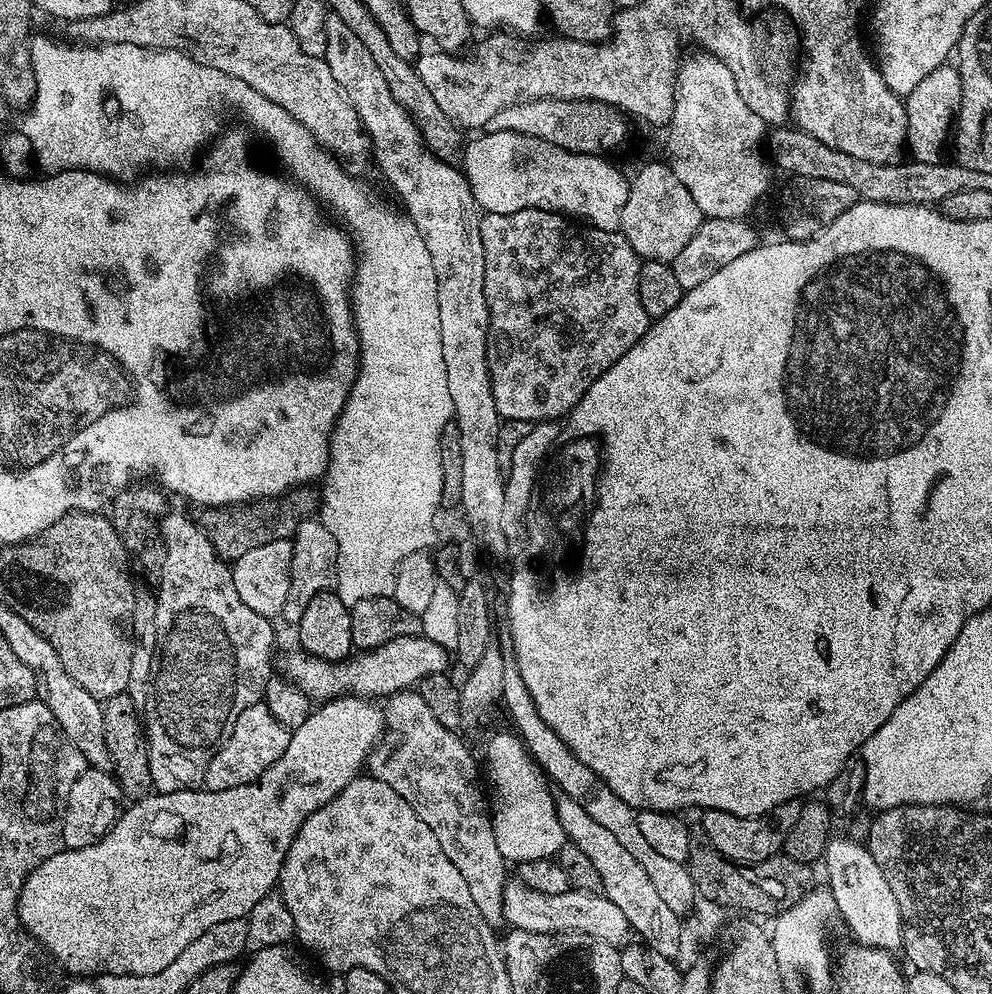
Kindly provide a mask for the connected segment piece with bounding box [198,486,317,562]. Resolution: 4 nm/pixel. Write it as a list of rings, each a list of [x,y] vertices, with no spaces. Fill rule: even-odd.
[[[301,486],[292,488],[288,492],[282,493],[281,496],[273,496],[259,501],[260,516],[232,516],[238,512],[235,504],[221,504],[215,509],[216,516],[199,517],[198,523],[202,531],[206,534],[206,538],[210,538],[210,542],[214,546],[214,550],[218,555],[226,561],[235,562],[238,558],[242,558],[242,554],[246,554],[249,550],[254,550],[254,546],[266,546],[266,542],[274,542],[275,540],[283,540],[293,535],[294,529],[303,522],[303,520],[311,520],[317,515],[316,512],[316,492],[315,487]]]

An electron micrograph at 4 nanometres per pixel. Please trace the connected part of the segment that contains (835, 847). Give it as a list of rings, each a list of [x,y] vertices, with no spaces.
[[[829,839],[824,847],[822,864],[828,867],[826,888],[832,893],[839,919],[848,923],[852,931],[851,939],[855,943],[899,953],[904,947],[902,914],[898,910],[898,898],[894,898],[894,890],[890,890],[890,882],[886,882],[886,874],[882,874],[878,862],[874,862],[863,843],[836,839]]]

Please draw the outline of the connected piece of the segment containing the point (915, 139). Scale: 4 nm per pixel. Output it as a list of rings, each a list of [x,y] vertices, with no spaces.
[[[951,63],[940,64],[914,90],[910,90],[908,96],[903,97],[906,110],[906,130],[908,131],[907,151],[911,159],[918,162],[941,162],[944,147],[949,147],[950,137],[954,132],[954,121],[960,110],[962,98],[962,81],[960,81],[960,69]]]

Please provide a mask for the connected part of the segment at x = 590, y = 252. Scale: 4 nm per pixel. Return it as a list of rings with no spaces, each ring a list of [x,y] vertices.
[[[528,208],[518,210],[514,214],[490,212],[481,215],[480,233],[484,251],[484,298],[488,307],[494,406],[505,421],[559,421],[559,416],[560,419],[567,417],[568,413],[572,411],[572,407],[582,398],[582,394],[586,394],[586,390],[590,390],[590,386],[594,386],[594,382],[598,382],[598,378],[602,378],[602,374],[606,374],[606,370],[610,370],[610,366],[614,366],[614,362],[618,362],[618,358],[622,358],[622,354],[626,354],[626,350],[630,350],[630,346],[634,346],[634,342],[638,342],[638,338],[642,338],[642,334],[646,334],[650,317],[646,314],[646,310],[642,310],[642,298],[638,298],[638,274],[642,257],[630,246],[624,233],[619,230],[607,232],[585,226],[583,223],[573,222],[557,212],[547,212],[546,209]]]

